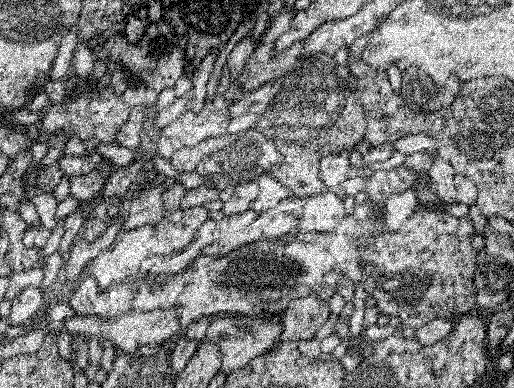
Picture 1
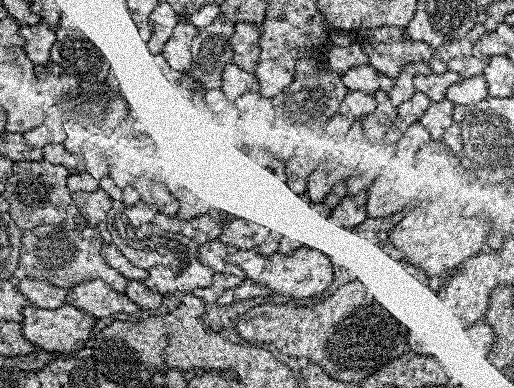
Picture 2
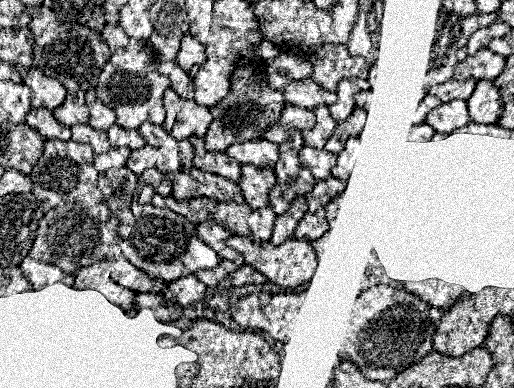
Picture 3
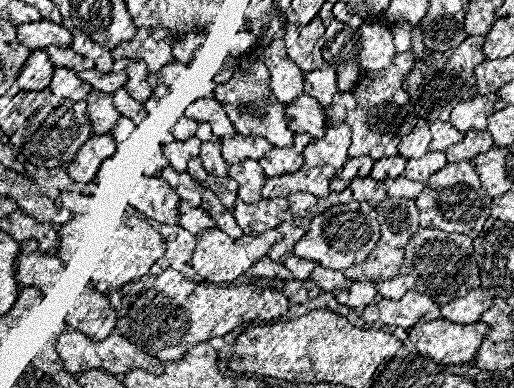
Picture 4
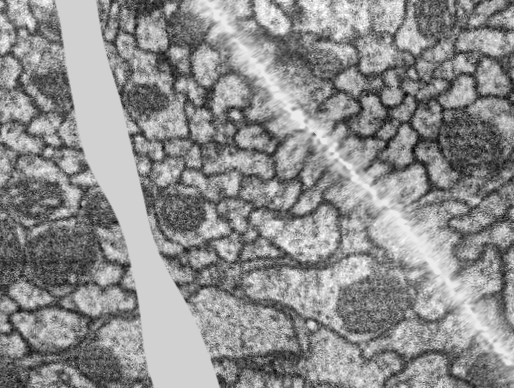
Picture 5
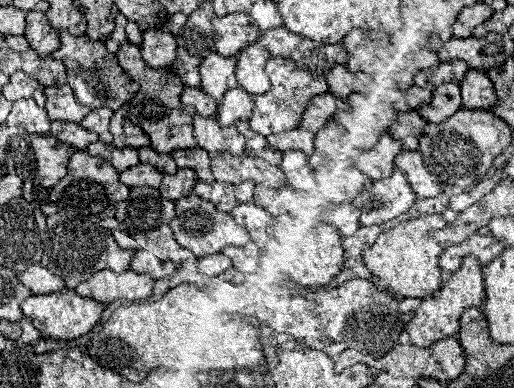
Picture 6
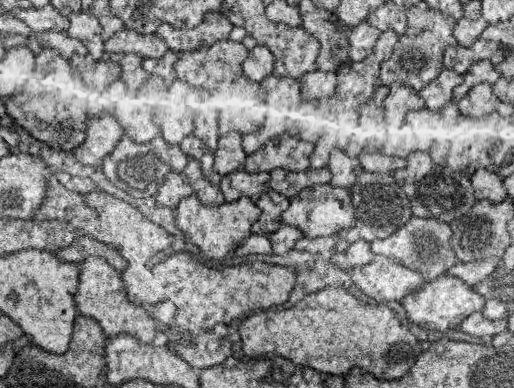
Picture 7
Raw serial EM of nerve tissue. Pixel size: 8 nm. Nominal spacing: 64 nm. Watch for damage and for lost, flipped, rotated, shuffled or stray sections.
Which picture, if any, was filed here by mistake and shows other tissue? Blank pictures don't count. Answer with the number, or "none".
1

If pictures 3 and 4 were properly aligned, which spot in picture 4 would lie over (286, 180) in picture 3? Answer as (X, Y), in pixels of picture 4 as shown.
(214, 173)

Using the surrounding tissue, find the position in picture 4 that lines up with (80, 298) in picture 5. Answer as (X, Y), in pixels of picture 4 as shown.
(422, 307)

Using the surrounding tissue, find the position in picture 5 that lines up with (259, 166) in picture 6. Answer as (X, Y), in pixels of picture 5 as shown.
(249, 154)

